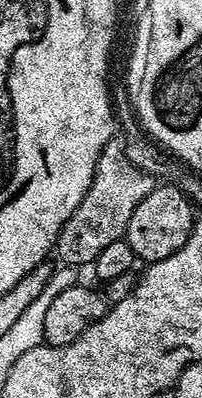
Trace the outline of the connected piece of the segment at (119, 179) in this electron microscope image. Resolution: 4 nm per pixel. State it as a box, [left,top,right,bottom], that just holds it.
[53,138,156,266]

